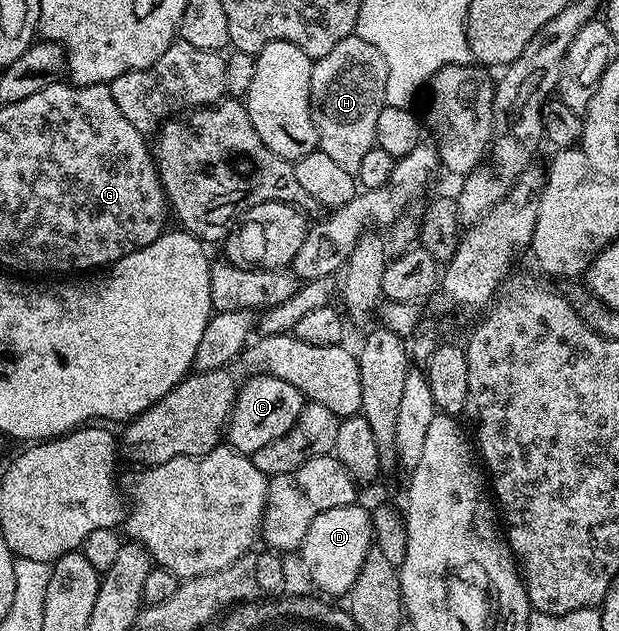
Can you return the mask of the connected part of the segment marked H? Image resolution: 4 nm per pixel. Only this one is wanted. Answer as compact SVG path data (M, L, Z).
M359 36L344 38L337 46L328 50L328 54L317 57L312 63L312 82L310 83L310 113L312 122L318 131L318 148L328 158L333 158L344 170L355 174L360 170L360 162L368 150L375 148L376 117L387 104L386 87L388 86L388 66L384 62L384 54L376 50L376 46L364 42Z

